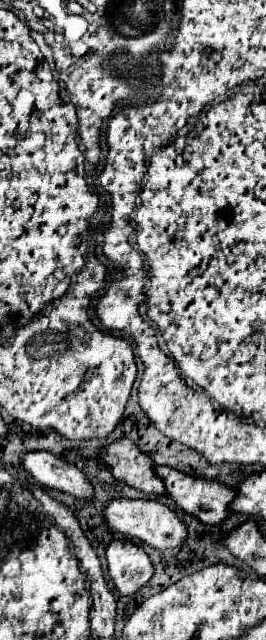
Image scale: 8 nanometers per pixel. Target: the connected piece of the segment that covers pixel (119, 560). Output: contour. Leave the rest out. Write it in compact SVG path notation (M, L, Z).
M111 541L107 547L109 575L121 595L133 595L153 577L149 555L131 541Z

